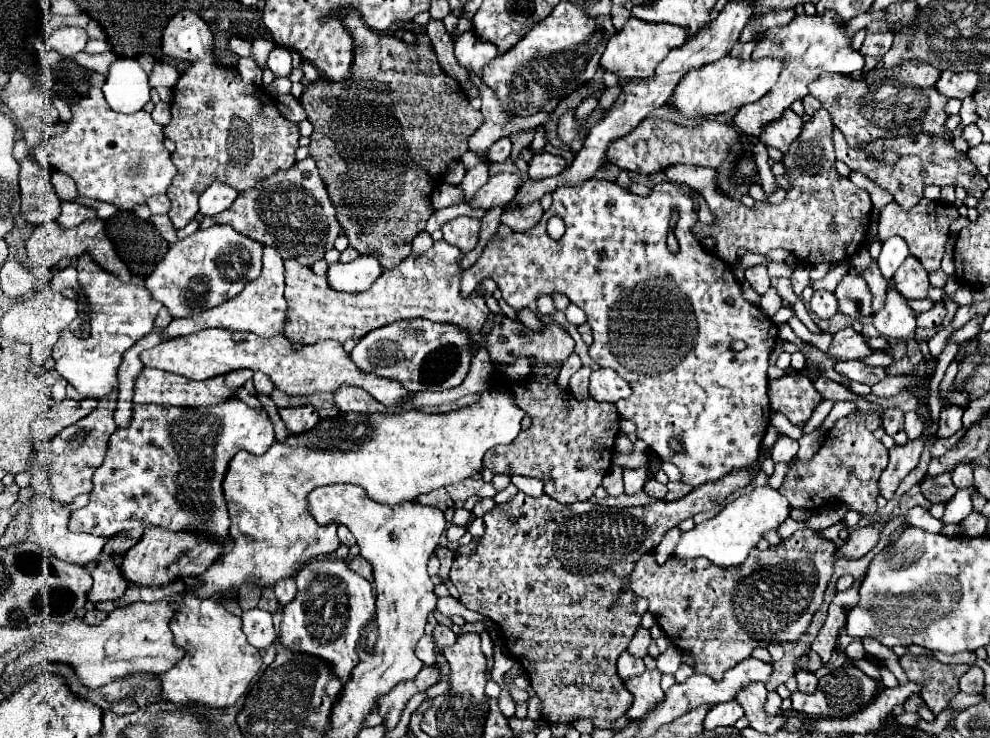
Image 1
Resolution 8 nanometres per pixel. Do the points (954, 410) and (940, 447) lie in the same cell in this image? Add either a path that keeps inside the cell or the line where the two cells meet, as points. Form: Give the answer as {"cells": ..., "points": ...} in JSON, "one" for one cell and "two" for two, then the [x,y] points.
{"cells":"two","points":[[938,438],[952,437],[953,435],[955,435],[955,433],[957,433],[957,431],[959,431],[959,429],[962,429],[962,427]]}

